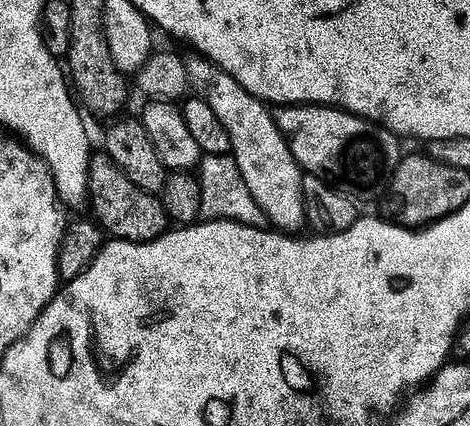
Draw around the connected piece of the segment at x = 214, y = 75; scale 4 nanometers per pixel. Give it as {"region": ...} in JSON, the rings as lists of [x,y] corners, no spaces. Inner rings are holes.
{"region":[[[193,54],[185,58],[190,91],[207,101],[215,110],[216,117],[228,130],[232,140],[231,156],[254,201],[265,213],[267,222],[283,234],[299,234],[308,223],[303,201],[304,172],[292,155],[291,147],[280,133],[277,118],[262,100],[252,97],[235,78],[224,73],[205,56]],[[271,111],[271,113],[269,112]]]}

